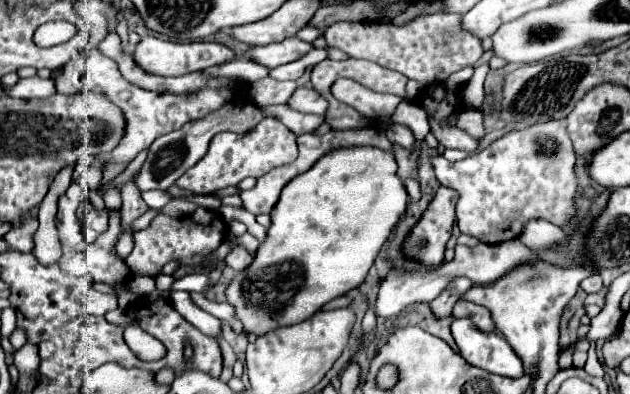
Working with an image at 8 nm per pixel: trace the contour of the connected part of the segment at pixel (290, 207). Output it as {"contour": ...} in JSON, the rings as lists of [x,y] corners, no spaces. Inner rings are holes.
{"contour":[[[355,146],[323,156],[311,170],[293,178],[271,210],[271,228],[257,248],[253,262],[227,284],[225,298],[235,308],[235,318],[243,324],[243,334],[263,336],[279,326],[299,324],[321,310],[329,300],[347,294],[363,284],[381,246],[407,208],[407,192],[397,176],[397,162],[391,152]]]}

